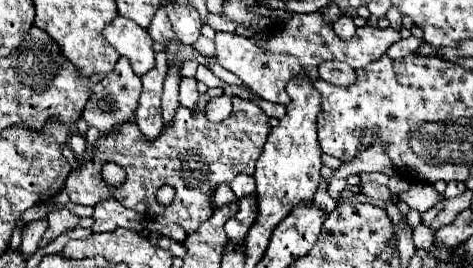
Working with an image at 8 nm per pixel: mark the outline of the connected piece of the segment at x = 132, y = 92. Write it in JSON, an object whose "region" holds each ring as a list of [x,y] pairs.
{"region":[[[120,57],[114,71],[108,73],[102,81],[98,81],[94,85],[94,91],[92,91],[88,103],[86,103],[84,111],[82,111],[82,119],[88,123],[88,127],[96,127],[102,133],[102,137],[110,135],[122,123],[134,121],[134,113],[136,113],[136,107],[138,107],[140,93],[142,93],[140,77],[134,75],[128,59]]]}

